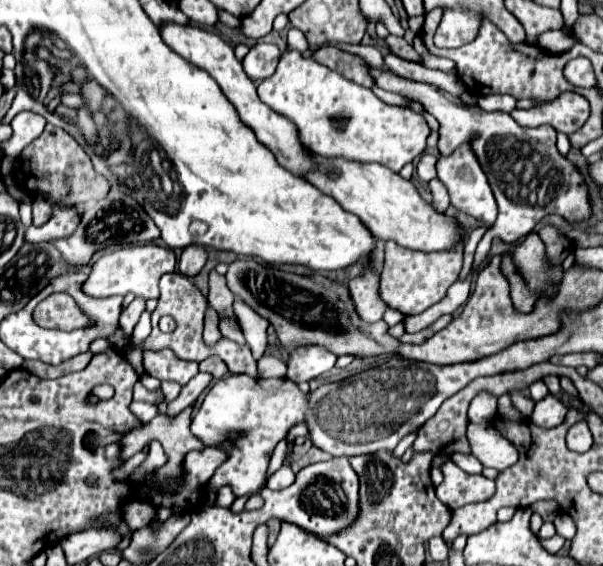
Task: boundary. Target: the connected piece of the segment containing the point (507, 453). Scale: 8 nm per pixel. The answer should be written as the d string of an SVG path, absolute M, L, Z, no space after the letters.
M469 423L467 437L469 437L471 455L475 455L483 467L493 467L497 471L503 471L519 459L517 449L505 437L501 437L497 429L489 427L489 423L485 425Z

